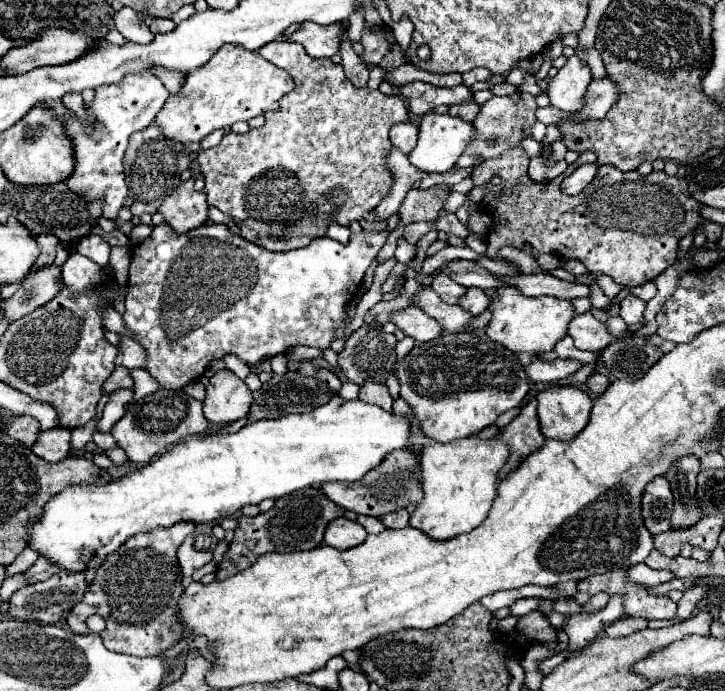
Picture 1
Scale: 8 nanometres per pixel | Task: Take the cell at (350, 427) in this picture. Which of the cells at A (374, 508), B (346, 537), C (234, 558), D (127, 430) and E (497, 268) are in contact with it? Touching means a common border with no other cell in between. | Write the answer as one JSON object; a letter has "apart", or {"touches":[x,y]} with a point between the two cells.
{"A":{"touches":[366,471]},"B":"apart","C":{"touches":[298,490]},"D":{"touches":[171,446]},"E":"apart"}

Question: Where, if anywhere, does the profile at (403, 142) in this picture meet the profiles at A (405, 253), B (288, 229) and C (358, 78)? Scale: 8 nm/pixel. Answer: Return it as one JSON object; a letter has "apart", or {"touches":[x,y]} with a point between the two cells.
{"A":"apart","B":{"touches":[392,126]},"C":"apart"}

